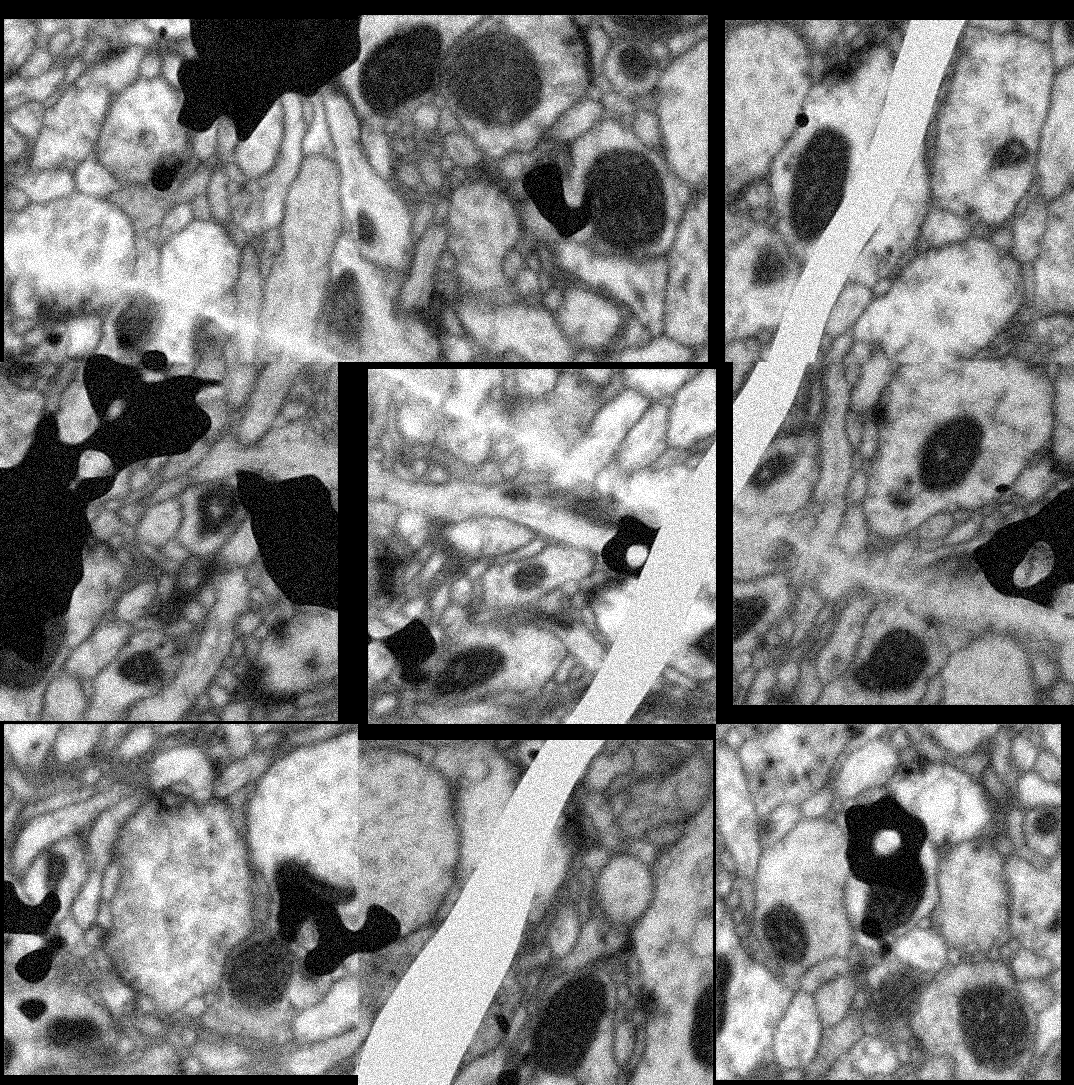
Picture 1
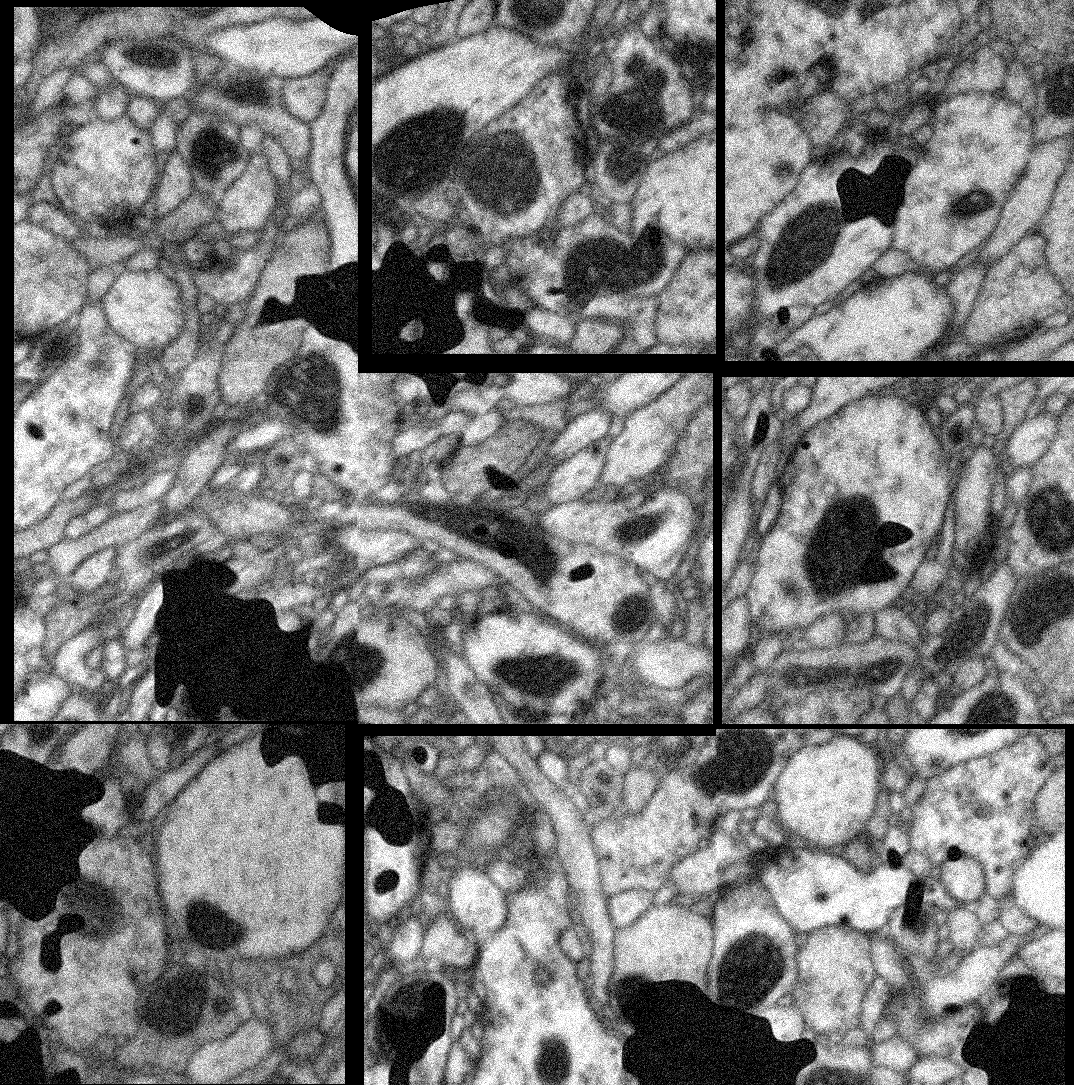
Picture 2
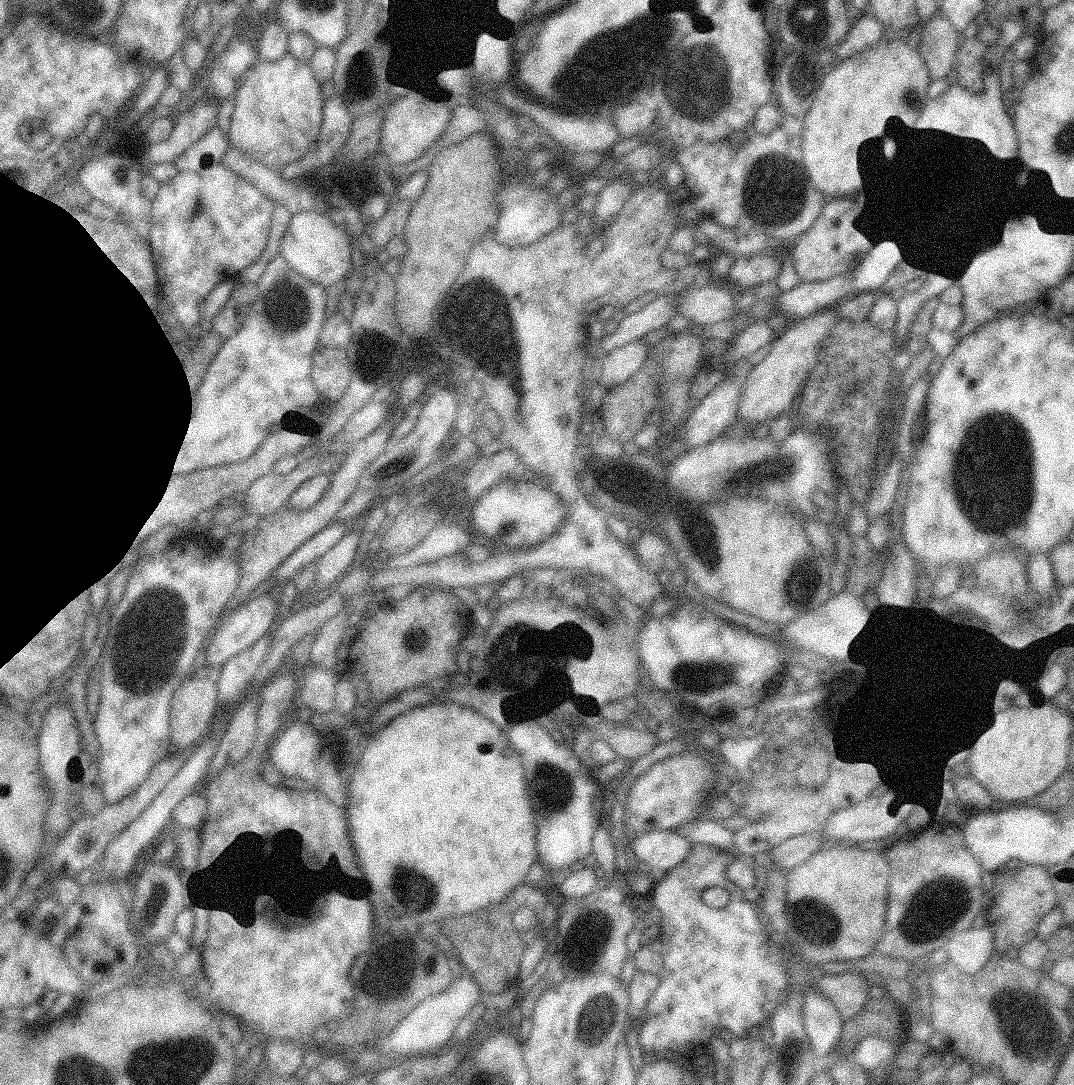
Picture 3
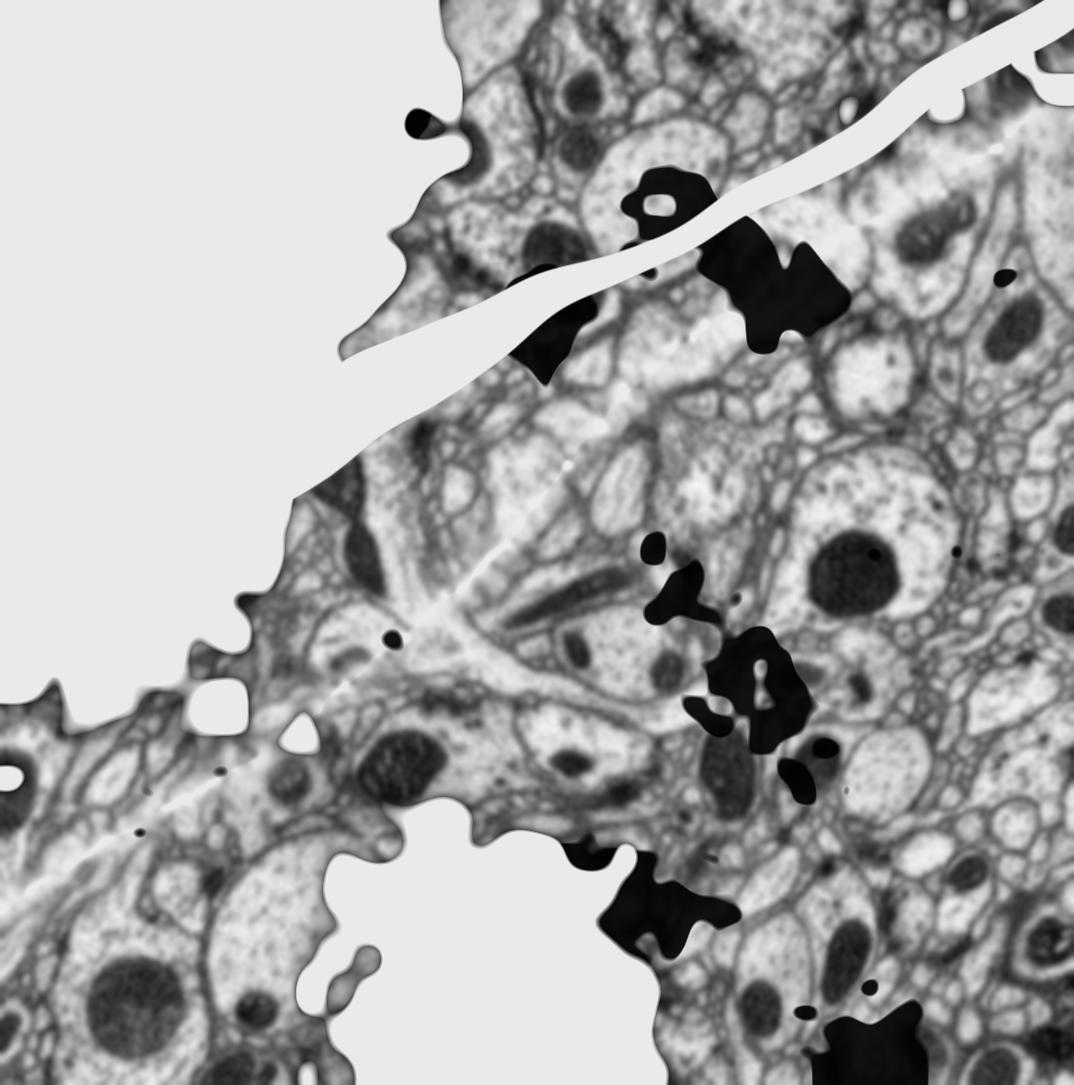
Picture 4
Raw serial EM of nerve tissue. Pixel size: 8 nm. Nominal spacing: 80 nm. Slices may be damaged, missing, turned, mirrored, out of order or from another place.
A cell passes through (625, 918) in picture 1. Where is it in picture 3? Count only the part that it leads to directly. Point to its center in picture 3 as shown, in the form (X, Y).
(663, 849)

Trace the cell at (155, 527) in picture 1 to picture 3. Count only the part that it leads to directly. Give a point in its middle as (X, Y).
(314, 491)

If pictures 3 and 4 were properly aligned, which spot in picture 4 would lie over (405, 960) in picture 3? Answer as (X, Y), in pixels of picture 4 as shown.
(243, 1069)

